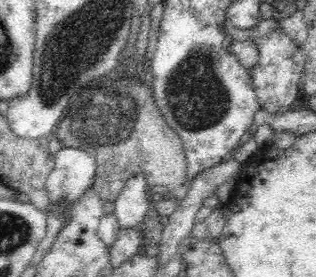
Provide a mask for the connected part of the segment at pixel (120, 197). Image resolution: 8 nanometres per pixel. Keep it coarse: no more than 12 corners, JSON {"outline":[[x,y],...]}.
{"outline":[[132,174],[114,201],[122,228],[139,227],[153,206],[146,175]]}

